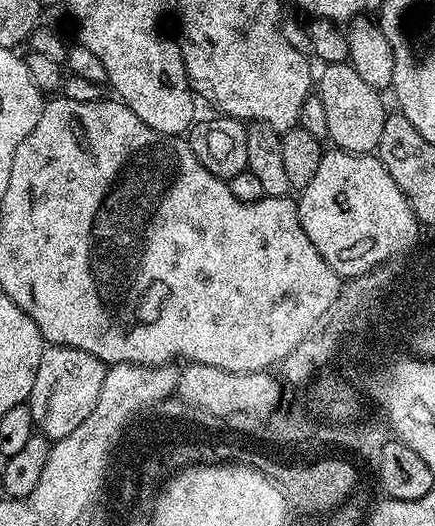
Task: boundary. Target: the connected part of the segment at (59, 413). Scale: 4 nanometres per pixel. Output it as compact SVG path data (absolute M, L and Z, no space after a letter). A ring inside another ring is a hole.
M48 345L43 348L28 400L35 428L47 439L66 438L89 417L98 401L107 366L84 350Z

